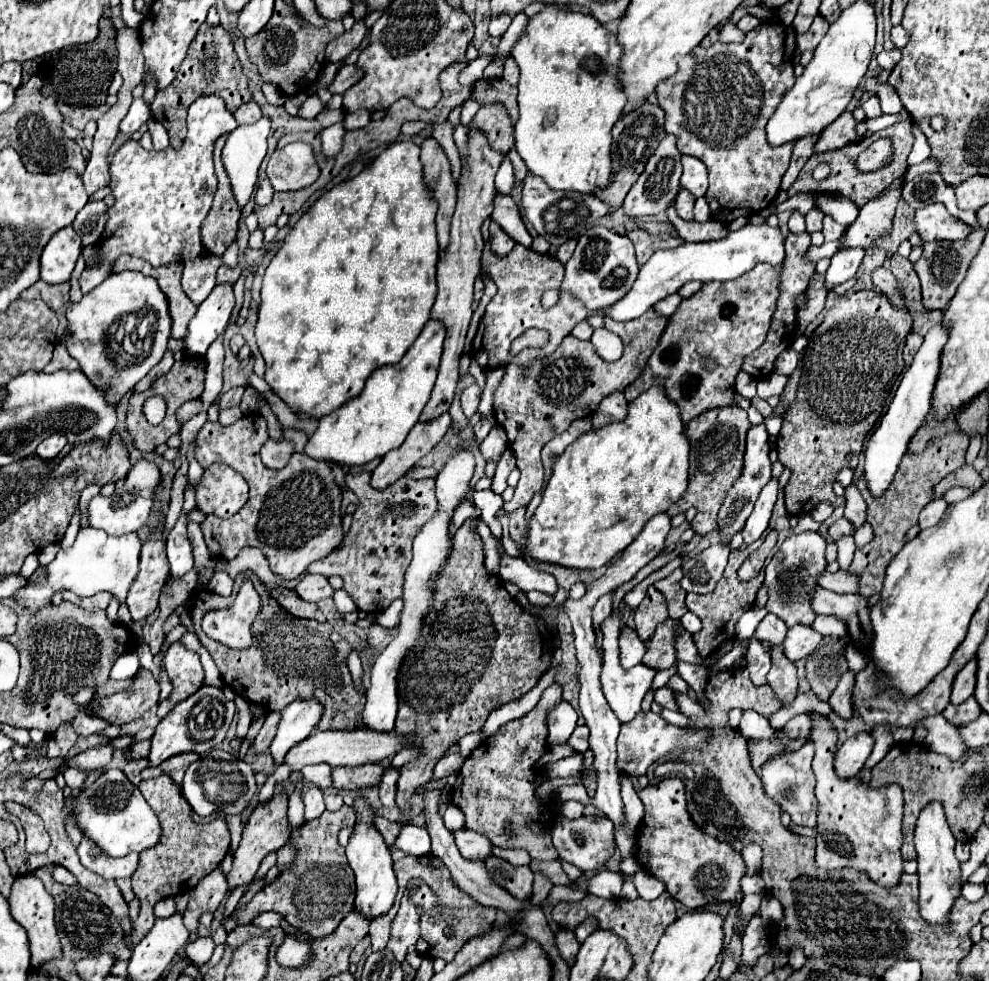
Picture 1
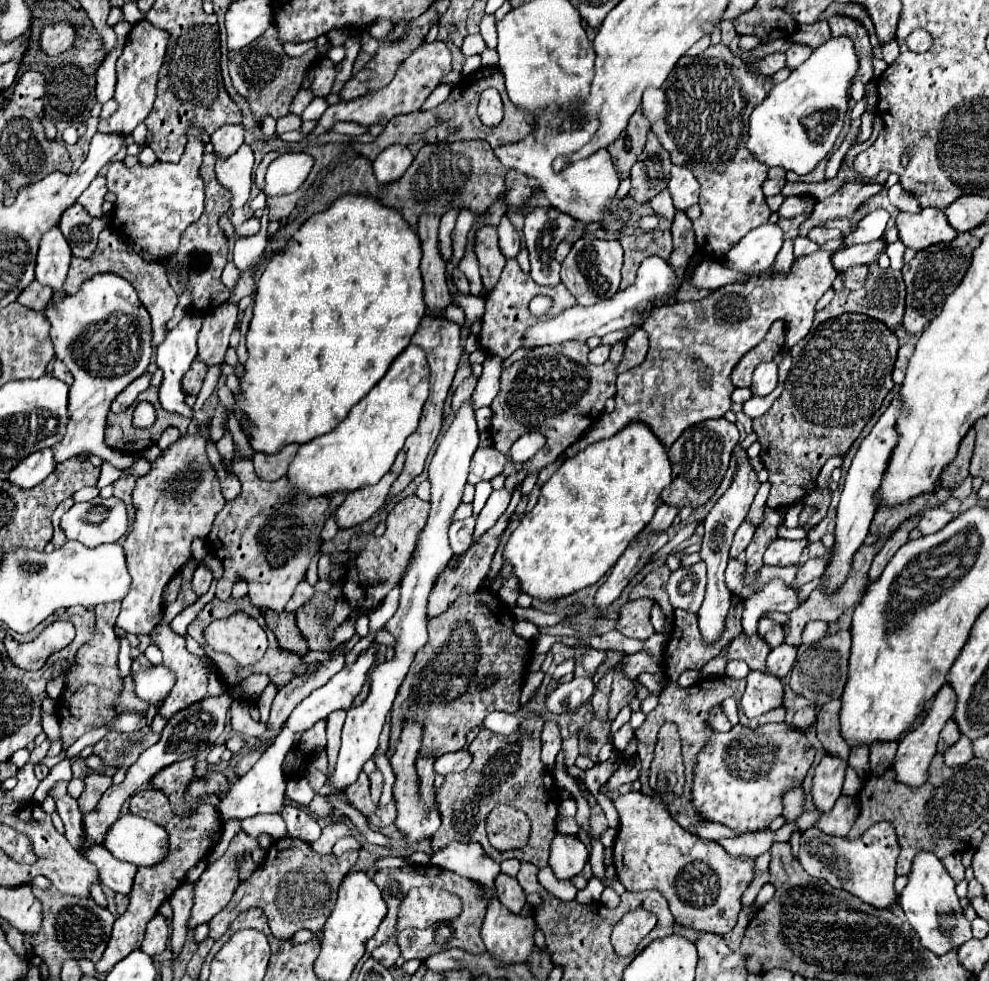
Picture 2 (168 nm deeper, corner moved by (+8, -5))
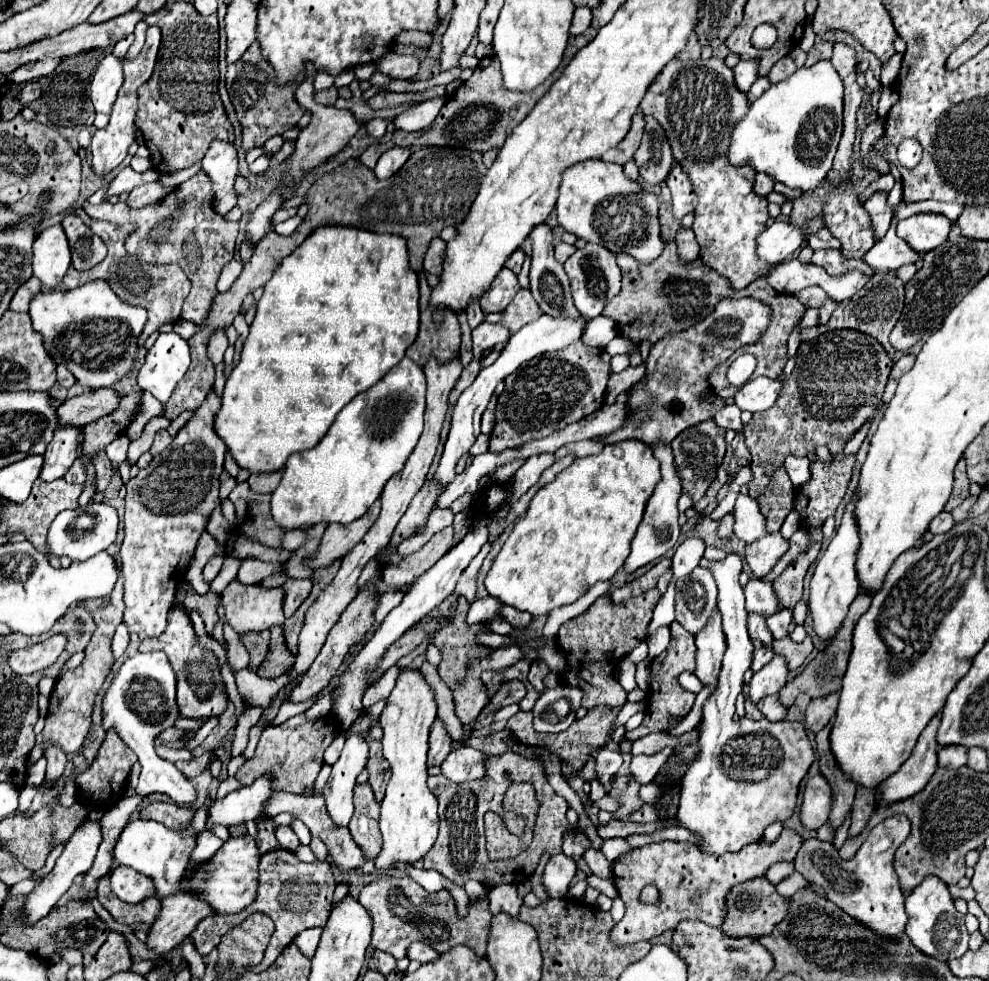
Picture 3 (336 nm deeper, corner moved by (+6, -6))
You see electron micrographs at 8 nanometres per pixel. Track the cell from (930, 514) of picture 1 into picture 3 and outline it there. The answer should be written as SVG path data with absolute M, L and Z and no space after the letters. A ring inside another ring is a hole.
M942 511L938 517L932 519L932 523L930 523L930 533L934 533L934 535L936 535L936 533L946 533L946 531L952 529L952 525L954 525L952 515L946 513L946 511Z

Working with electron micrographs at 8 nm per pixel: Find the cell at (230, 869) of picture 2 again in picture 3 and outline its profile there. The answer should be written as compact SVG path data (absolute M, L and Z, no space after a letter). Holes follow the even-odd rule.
M176 893L162 899L162 909L148 931L146 947L156 951L158 957L164 957L208 915L212 915L212 909L192 893Z

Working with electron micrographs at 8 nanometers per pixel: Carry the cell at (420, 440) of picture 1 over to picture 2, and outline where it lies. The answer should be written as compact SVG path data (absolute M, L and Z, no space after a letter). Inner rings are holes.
M400 450L398 458L394 460L392 470L374 486L364 486L362 490L354 490L354 494L348 494L344 504L336 510L336 522L340 528L354 528L360 526L364 520L372 518L378 508L384 504L390 486L394 484L394 480L398 478L398 474L402 472L404 466L404 458L406 452Z

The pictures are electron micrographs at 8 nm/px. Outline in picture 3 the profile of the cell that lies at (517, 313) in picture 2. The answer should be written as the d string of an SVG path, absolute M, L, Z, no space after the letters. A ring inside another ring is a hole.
M520 289L516 293L516 297L512 299L512 303L508 305L508 309L504 311L504 321L502 325L506 325L512 333L518 331L522 325L538 319L542 315L540 307L536 305L536 301L532 299L530 289Z

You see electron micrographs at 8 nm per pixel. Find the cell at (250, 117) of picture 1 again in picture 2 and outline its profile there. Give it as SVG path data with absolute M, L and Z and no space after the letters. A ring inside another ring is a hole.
M242 124L222 126L210 136L210 142L214 144L218 156L230 156L244 142L244 126Z

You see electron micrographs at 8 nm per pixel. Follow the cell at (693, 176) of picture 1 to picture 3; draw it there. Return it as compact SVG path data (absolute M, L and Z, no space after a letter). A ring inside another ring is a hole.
M676 165L670 171L666 183L668 183L670 191L672 191L672 209L674 209L674 217L676 219L682 219L686 213L696 209L698 197L692 191L692 183L690 183L688 175L682 171L680 165Z

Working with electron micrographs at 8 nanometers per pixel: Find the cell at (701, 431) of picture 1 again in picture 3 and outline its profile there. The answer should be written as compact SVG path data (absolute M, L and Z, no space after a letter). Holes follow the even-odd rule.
M710 419L710 421L704 421L704 423L692 425L690 429L684 429L670 445L672 445L672 451L674 451L676 469L682 475L682 491L688 493L696 503L704 497L708 485L716 477L716 469L720 467L720 463L724 459L724 451L726 451L724 431Z

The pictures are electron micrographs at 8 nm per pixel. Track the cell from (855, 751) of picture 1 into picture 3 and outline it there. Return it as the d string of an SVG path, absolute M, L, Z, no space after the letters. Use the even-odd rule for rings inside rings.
M818 773L808 779L804 789L804 801L800 807L800 821L806 829L816 831L828 823L828 813L832 805L832 793L828 781Z

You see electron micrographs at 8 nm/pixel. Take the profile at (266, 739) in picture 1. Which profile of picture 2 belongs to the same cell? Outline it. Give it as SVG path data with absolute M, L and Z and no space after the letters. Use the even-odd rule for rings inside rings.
M334 652L334 658L330 662L324 662L318 672L310 674L310 676L300 676L296 680L292 680L290 684L286 684L274 698L272 702L272 712L270 712L270 720L266 724L266 736L276 736L282 728L282 724L286 722L286 718L290 716L290 712L296 708L298 702L302 702L310 690L320 688L324 682L330 680L330 676L334 676L338 670L342 670L344 666L344 652Z

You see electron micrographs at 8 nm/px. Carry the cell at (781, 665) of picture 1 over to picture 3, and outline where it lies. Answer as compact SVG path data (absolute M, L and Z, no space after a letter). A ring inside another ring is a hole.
M748 615L748 631L750 631L750 639L754 643L754 663L752 663L752 671L760 671L764 665L768 665L768 661L772 661L774 653L772 653L772 633L768 631L766 619L762 615Z

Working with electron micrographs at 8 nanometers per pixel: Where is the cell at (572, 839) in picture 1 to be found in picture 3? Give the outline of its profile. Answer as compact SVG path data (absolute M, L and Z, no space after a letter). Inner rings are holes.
M564 853L552 855L542 875L542 885L546 887L548 897L550 899L566 897L574 873L576 873L576 863L572 859L568 859Z

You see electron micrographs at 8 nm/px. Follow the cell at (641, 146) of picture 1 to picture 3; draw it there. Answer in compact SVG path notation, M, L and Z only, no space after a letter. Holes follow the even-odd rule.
M638 111L634 117L632 117L632 127L626 135L626 139L622 139L614 149L606 151L600 159L602 161L610 161L610 163L618 163L618 165L624 165L626 161L630 161L640 145L640 139L644 135L644 115Z

